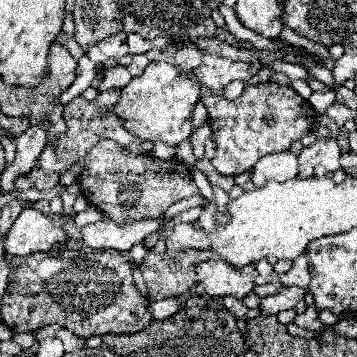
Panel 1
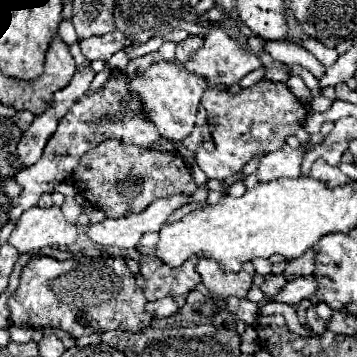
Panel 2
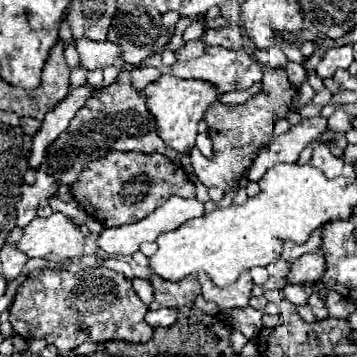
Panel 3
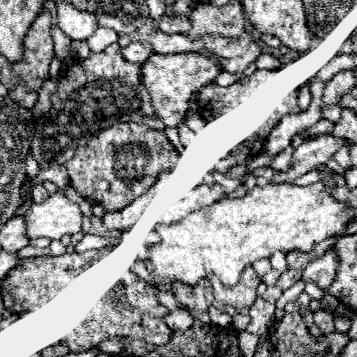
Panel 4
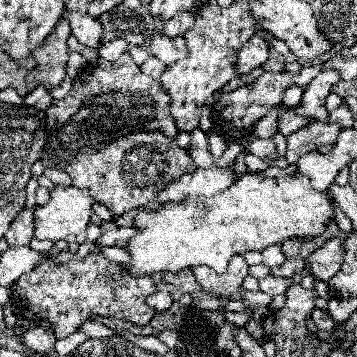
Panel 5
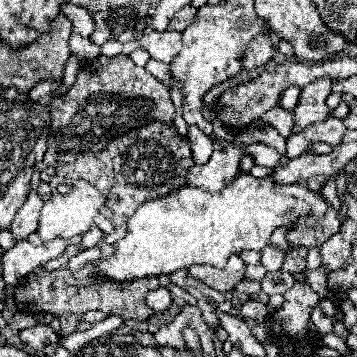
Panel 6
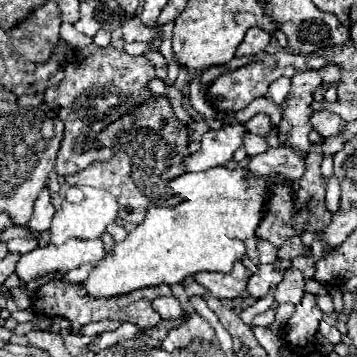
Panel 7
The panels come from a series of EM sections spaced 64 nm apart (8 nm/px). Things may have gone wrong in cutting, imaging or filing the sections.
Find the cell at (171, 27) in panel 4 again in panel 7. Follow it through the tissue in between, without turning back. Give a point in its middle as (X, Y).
(178, 3)

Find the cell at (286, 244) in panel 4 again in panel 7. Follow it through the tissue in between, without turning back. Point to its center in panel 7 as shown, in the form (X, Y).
(210, 233)

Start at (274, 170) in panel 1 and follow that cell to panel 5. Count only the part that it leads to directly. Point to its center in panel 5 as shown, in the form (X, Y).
(308, 140)

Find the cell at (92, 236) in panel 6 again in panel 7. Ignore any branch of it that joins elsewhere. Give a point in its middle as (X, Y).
(41, 261)

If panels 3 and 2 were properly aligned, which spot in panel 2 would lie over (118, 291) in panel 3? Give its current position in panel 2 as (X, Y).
(118, 279)

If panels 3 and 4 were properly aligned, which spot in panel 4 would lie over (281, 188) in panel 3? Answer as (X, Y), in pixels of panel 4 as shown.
(287, 206)

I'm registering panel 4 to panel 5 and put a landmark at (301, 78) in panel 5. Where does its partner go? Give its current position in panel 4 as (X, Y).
(309, 86)

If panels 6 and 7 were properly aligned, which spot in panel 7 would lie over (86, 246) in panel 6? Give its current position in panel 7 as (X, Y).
(95, 255)

